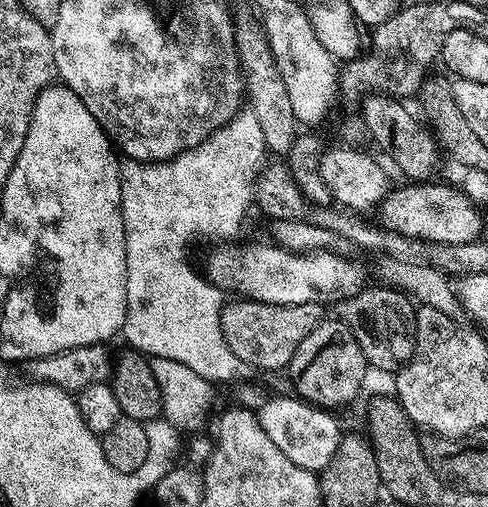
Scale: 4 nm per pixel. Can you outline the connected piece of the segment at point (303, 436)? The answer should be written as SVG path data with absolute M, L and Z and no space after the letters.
M294 395L268 398L263 406L257 411L261 430L289 458L289 462L297 462L305 470L316 474L322 473L323 468L329 464L333 454L337 452L337 446L341 439L339 424L334 420L332 413L328 409L320 408L314 404L308 404L305 400L300 400Z

